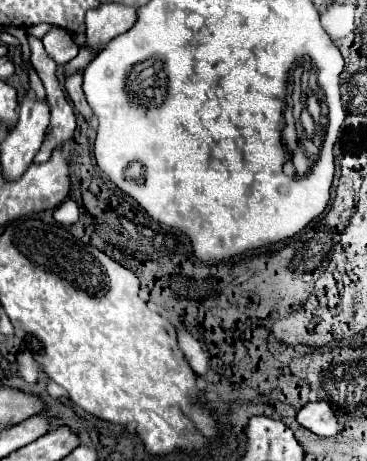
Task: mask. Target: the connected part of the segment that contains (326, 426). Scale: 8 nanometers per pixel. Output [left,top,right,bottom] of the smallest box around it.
[297,400,339,436]

